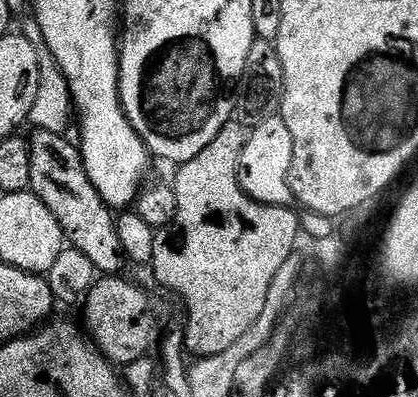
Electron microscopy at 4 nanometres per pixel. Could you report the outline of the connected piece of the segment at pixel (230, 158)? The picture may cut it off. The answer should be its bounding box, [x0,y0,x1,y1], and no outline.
[152,120,300,359]

